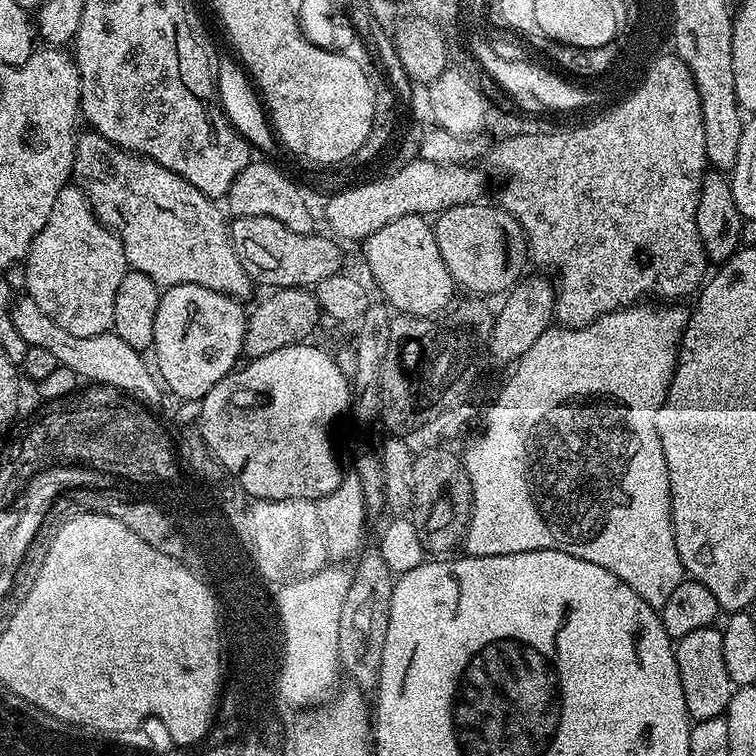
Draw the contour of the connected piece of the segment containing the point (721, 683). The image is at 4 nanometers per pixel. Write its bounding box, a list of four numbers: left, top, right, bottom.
[675,626,734,720]

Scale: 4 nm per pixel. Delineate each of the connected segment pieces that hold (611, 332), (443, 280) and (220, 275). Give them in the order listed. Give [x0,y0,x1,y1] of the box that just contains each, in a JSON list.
[[462,302,690,610],[362,215,454,317],[72,130,254,298]]

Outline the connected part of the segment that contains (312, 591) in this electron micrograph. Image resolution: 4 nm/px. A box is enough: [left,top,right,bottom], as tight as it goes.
[276,566,353,710]

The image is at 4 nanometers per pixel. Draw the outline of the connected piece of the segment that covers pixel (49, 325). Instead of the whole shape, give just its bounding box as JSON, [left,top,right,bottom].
[11,298,162,406]

